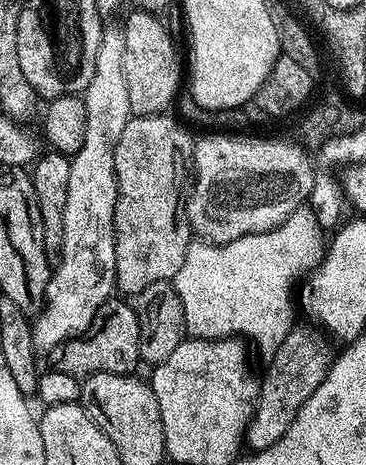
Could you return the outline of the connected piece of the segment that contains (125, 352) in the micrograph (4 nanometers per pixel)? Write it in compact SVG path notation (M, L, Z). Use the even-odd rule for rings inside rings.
M110 299L101 303L93 321L89 323L86 331L79 336L69 337L62 345L56 347L49 354L50 368L57 371L65 371L65 375L73 375L80 379L92 377L95 373L125 373L128 375L136 372L135 368L141 365L139 360L139 328L137 327L137 315L130 304L123 301Z

